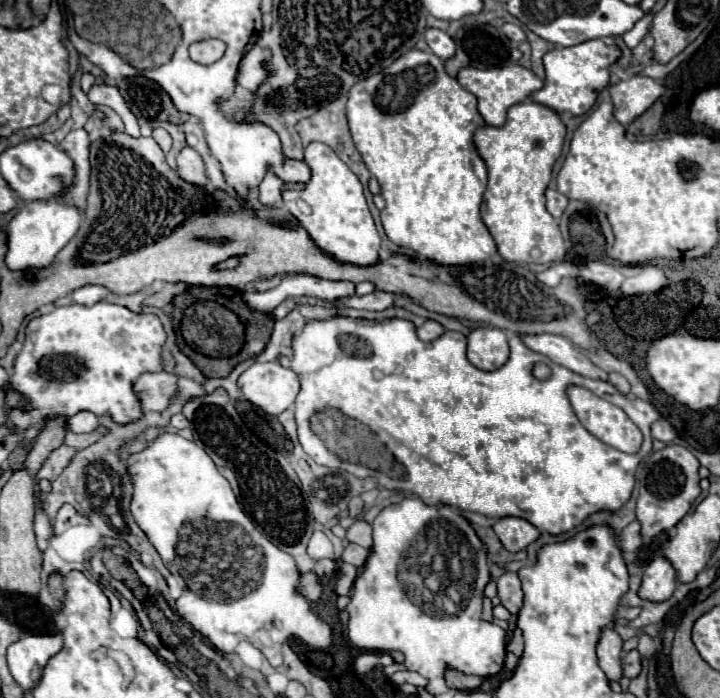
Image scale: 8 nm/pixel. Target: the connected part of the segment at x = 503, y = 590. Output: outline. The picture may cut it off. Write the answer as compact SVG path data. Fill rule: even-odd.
M503 573L497 579L497 597L501 599L501 605L511 613L517 615L523 607L523 589L517 573Z

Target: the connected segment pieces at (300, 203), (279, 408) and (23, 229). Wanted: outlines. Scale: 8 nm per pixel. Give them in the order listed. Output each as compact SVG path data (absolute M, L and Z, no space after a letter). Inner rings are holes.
M311 143L305 147L305 163L311 169L311 179L301 191L281 193L285 207L305 227L311 241L337 263L359 267L377 265L381 261L381 237L367 209L363 185L355 173L351 173L335 151L323 143Z
M254 357L255 362L247 371L241 373L239 377L239 389L243 391L245 399L251 401L253 405L261 407L267 415L281 415L285 409L289 409L299 393L299 377L283 367L279 359L275 361L259 361Z
M61 199L49 201L29 201L21 207L21 211L9 223L9 251L5 263L9 269L29 269L49 265L55 255L71 241L77 233L81 221L81 211L75 205L67 205Z

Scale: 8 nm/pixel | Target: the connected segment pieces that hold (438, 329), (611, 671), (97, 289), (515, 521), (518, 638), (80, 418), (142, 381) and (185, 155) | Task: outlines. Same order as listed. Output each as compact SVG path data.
M425 321L425 323L417 329L417 337L419 337L421 341L433 341L433 339L437 339L441 333L443 333L443 327L441 327L439 323L435 323L435 321Z
M605 627L601 629L599 641L597 641L597 659L599 659L599 667L605 671L605 675L609 679L619 679L623 675L621 671L621 649L623 641L621 637L615 633L613 627Z
M85 285L71 293L71 299L79 305L95 305L99 301L105 301L109 297L109 291L101 285Z
M519 517L497 519L493 525L493 531L497 533L503 547L511 553L523 551L529 543L537 541L537 537L539 537L539 531L529 521L519 519Z
M515 629L515 631L513 631L507 649L509 649L515 657L521 657L521 653L523 653L523 635L521 635L521 629Z
M81 411L69 419L67 427L75 433L93 433L99 427L99 417L91 411Z
M167 371L141 373L133 383L133 391L141 407L147 411L163 411L169 399L177 393L177 377Z
M183 149L177 157L179 177L191 181L193 185L205 185L205 163L195 149Z

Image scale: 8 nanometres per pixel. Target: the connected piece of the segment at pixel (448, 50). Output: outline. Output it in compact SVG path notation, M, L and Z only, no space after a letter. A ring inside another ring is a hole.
M425 29L425 41L427 41L429 49L441 59L449 59L455 55L453 39L441 29Z

